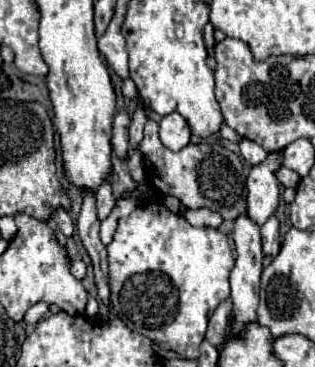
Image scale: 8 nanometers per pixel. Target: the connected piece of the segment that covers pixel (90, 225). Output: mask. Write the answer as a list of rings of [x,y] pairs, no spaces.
[[[85,188],[83,190],[83,208],[77,220],[77,232],[79,238],[83,242],[83,246],[87,248],[91,262],[93,262],[93,270],[95,270],[95,284],[99,290],[99,296],[103,300],[103,304],[109,304],[109,284],[107,284],[107,248],[103,246],[101,238],[99,238],[99,218],[97,218],[97,202],[95,202],[95,192]]]

